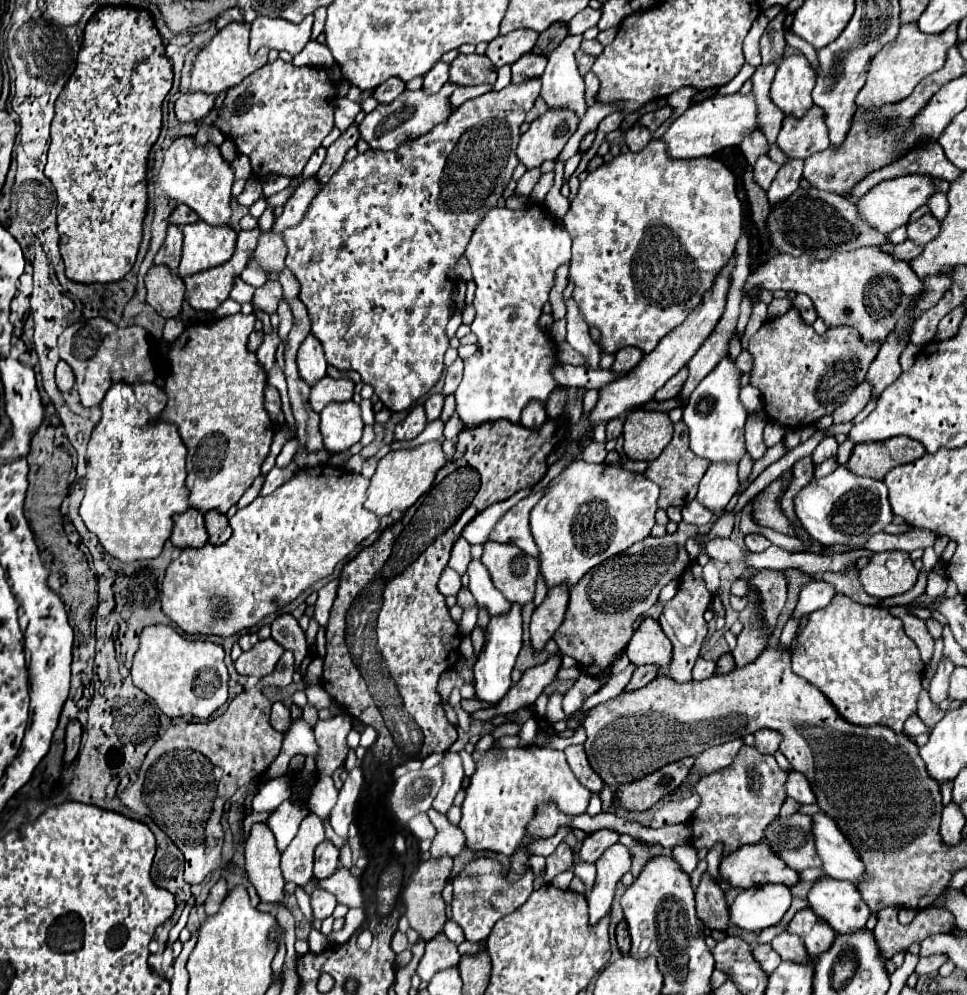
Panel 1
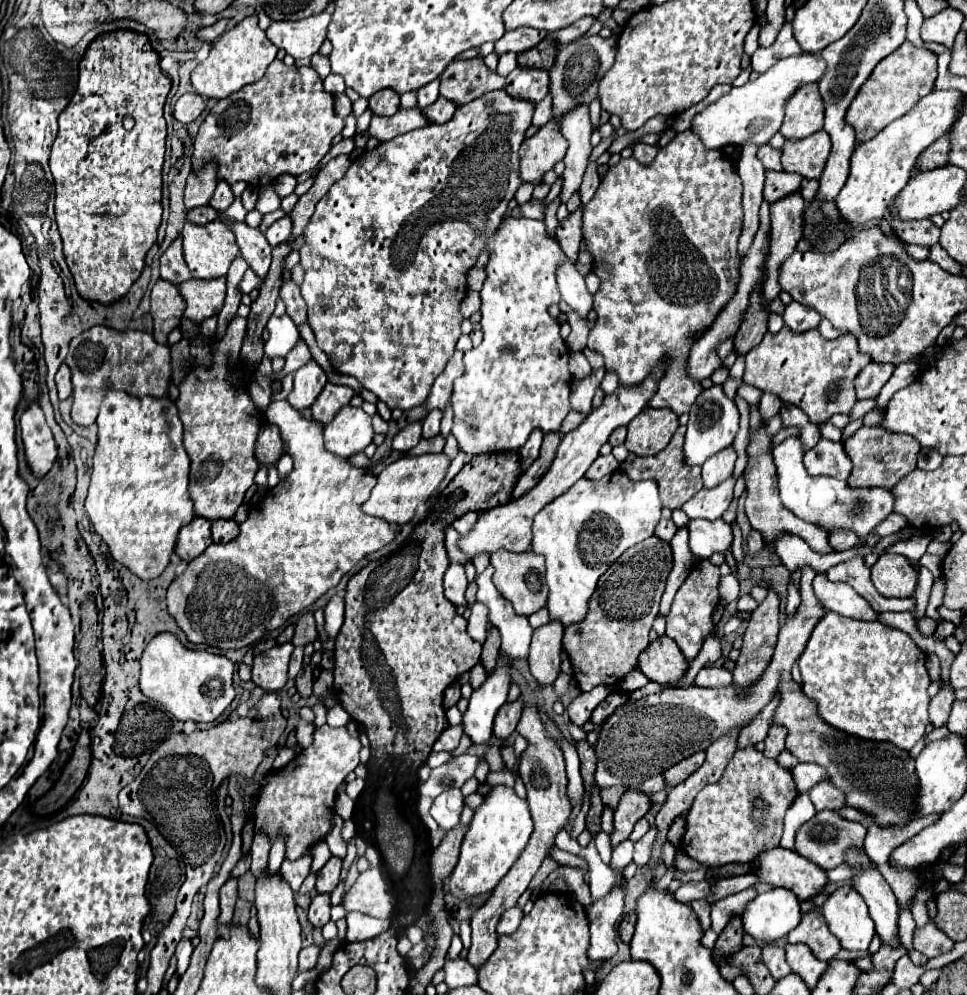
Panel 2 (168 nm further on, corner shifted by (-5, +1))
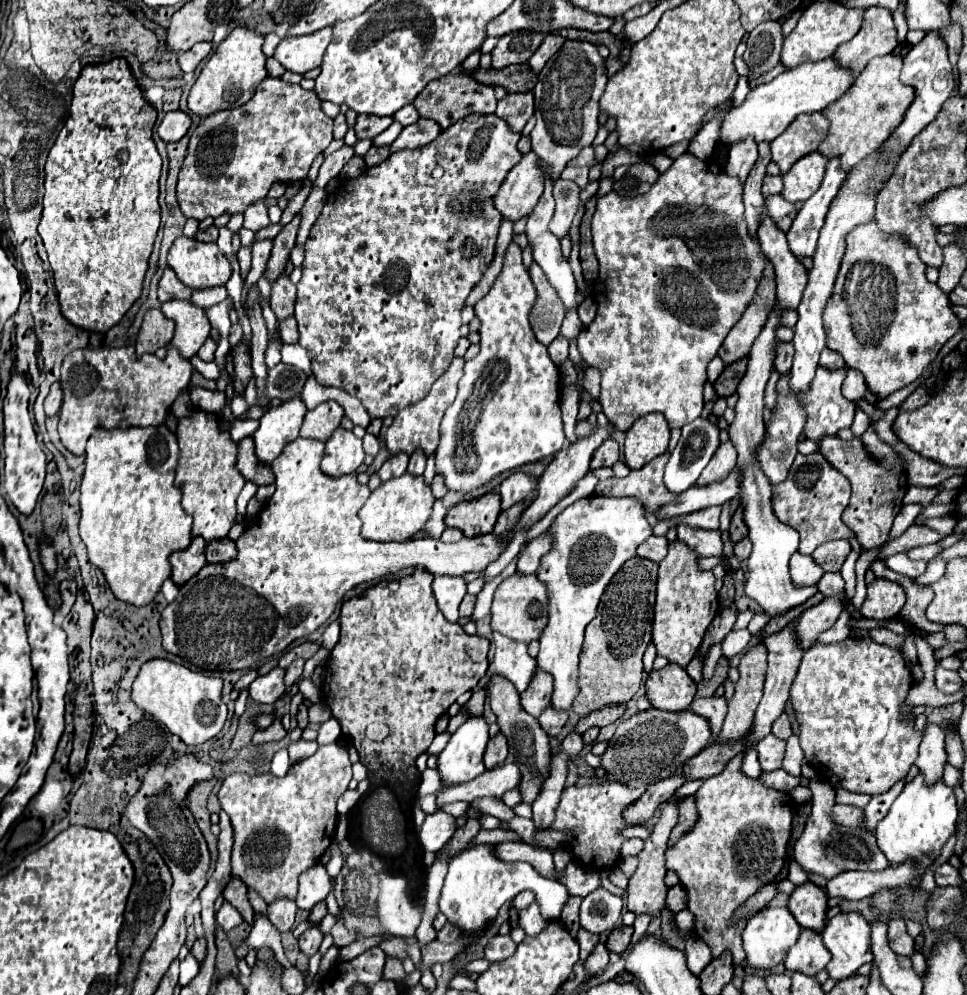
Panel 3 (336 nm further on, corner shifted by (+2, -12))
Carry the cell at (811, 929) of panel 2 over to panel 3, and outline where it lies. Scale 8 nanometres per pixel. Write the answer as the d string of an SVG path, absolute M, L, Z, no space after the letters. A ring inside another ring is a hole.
M802 930L798 944L788 950L784 966L788 972L802 972L806 976L816 976L830 962L830 952L824 948L820 934L812 930Z

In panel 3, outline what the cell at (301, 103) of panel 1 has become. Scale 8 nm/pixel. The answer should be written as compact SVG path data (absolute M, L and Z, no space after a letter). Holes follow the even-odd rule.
M266 76L264 82L258 84L254 96L248 104L222 110L208 118L204 118L198 128L190 136L188 154L182 162L176 186L176 198L180 210L186 218L204 220L216 218L220 214L242 214L250 204L266 198L268 188L274 182L298 182L308 174L314 158L332 142L332 118L322 112L320 100L316 100L314 90L304 90L300 84L288 84L282 78Z

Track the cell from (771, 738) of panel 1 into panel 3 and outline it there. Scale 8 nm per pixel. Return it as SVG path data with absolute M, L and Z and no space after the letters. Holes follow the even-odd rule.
M774 734L766 736L760 740L760 744L756 744L758 750L758 760L764 772L772 772L782 768L782 760L784 760L784 752L786 752L786 742L776 738Z

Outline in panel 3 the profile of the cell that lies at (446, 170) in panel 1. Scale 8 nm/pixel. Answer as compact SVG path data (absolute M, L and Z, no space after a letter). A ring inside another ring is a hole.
M468 116L468 120L460 120L460 124L452 124L452 128L446 128L440 132L440 136L418 150L404 150L394 152L378 166L366 168L362 176L354 180L346 180L342 186L332 190L326 198L324 210L318 216L316 224L310 230L310 236L306 240L306 258L302 262L302 280L298 282L298 298L296 298L296 312L294 318L298 320L298 332L300 332L300 346L308 350L312 372L320 384L336 386L346 390L348 394L356 396L368 414L372 418L386 418L396 416L402 408L416 404L422 400L432 384L446 372L448 364L454 358L454 348L460 340L460 310L464 308L464 302L472 288L480 282L484 270L490 266L494 256L494 244L500 228L500 212L494 208L494 196L500 190L500 184L504 182L506 174L520 162L522 154L518 152L516 144L520 140L520 134L514 134L504 120L498 116Z

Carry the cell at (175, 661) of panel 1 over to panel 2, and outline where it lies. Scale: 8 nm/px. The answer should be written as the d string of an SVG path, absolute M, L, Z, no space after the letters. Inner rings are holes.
M173 633L155 635L141 657L139 687L143 695L161 703L179 721L215 721L235 699L233 663L225 655L187 649Z

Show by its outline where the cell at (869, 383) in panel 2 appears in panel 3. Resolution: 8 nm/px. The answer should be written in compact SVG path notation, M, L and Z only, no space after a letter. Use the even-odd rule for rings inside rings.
M848 368L846 370L846 378L844 378L844 384L842 384L842 394L848 398L848 400L862 400L862 396L866 394L868 390L864 390L864 378L860 376L860 372Z

